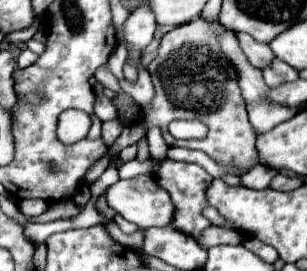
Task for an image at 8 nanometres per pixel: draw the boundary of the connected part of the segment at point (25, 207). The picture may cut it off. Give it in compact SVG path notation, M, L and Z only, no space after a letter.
M24 199L18 203L20 211L28 217L38 217L42 215L46 209L48 209L48 203L46 201L38 201L38 199Z

